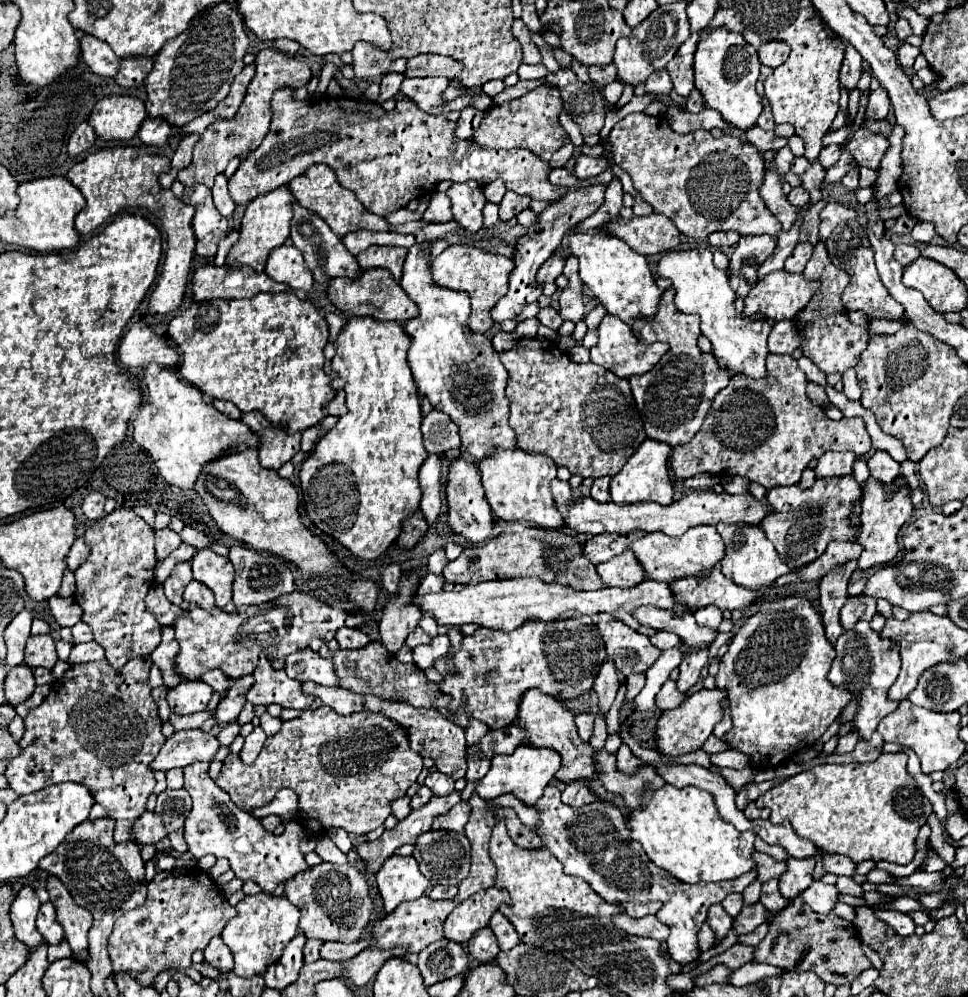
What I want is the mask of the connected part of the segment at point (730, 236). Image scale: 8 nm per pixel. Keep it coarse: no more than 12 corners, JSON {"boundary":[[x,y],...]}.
{"boundary":[[715,231],[709,235],[709,243],[715,247],[735,245],[739,233]]}

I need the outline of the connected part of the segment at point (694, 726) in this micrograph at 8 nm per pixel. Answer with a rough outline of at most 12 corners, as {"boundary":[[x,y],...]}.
{"boundary":[[701,689],[657,721],[657,749],[679,757],[707,741],[727,689]]}

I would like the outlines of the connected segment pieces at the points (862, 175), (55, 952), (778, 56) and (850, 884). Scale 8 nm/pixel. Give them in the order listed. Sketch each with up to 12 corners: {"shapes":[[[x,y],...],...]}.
{"shapes":[[[859,167],[859,187],[871,187],[879,169]],[[67,939],[49,947],[51,963],[63,957],[73,957]],[[767,41],[759,47],[763,65],[779,67],[789,57],[783,41]],[[837,877],[839,893],[861,897],[861,885],[851,877]]]}

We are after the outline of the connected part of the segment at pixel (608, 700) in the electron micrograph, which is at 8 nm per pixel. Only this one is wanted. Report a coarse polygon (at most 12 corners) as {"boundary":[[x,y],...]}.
{"boundary":[[603,661],[595,685],[599,709],[615,701],[619,679],[611,661]]}

